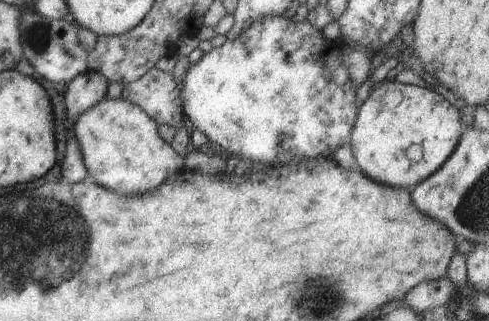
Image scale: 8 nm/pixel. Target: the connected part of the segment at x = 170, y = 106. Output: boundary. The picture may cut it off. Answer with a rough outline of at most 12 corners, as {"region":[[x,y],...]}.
{"region":[[151,68],[124,85],[159,126],[190,125],[173,72]]}

